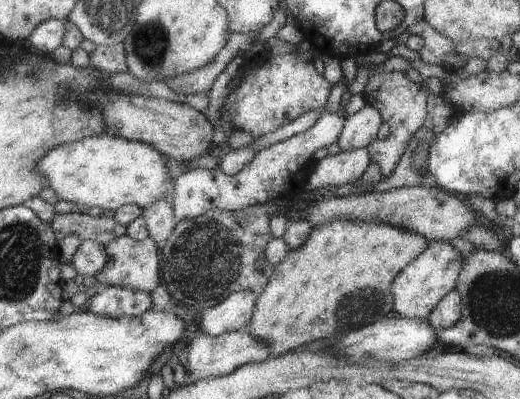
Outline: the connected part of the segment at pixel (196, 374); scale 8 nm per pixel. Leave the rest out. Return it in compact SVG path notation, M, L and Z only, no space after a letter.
M245 329L227 332L218 336L196 333L195 337L186 343L186 374L188 381L202 380L210 377L219 377L234 372L250 361L264 361L268 355L268 345L260 339L248 335Z

